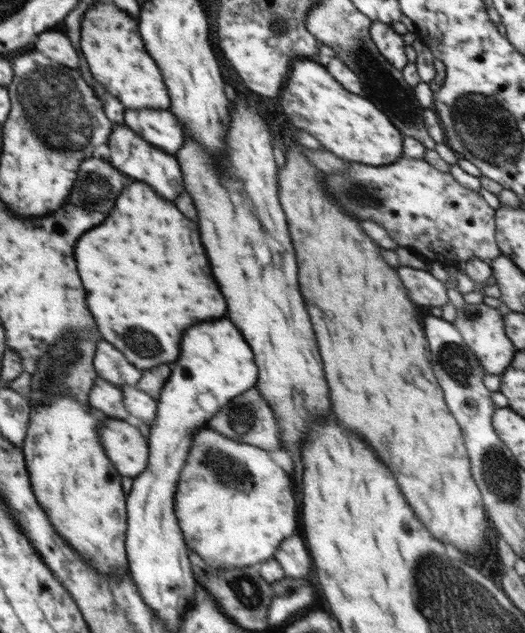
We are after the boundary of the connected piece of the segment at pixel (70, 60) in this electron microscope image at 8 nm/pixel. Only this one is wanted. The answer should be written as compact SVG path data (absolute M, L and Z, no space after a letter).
M54 29L53 32L45 32L37 40L35 51L39 51L51 61L63 66L78 69L79 54L70 42L65 29Z

